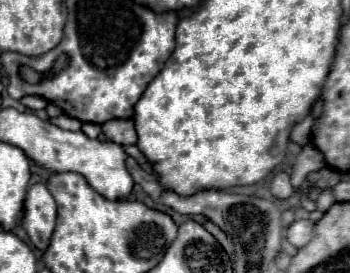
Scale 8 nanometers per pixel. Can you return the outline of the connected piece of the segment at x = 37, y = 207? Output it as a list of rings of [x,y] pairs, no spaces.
[[[38,182],[28,188],[20,224],[36,248],[48,248],[50,236],[56,226],[56,202],[44,182]]]

